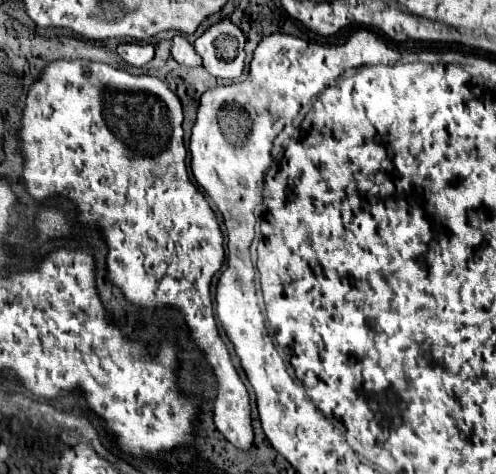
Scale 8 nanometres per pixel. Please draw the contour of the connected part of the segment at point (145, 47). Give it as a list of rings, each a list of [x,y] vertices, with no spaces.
[[[125,42],[117,46],[117,54],[131,66],[145,66],[155,56],[153,44],[141,44],[141,42]]]

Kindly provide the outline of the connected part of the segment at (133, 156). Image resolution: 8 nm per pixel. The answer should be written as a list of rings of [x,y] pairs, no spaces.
[[[57,60],[41,72],[27,96],[19,136],[25,154],[23,178],[27,192],[35,200],[43,202],[53,194],[65,194],[79,206],[81,216],[77,222],[83,228],[103,230],[109,244],[109,278],[125,292],[127,300],[139,308],[173,306],[183,314],[195,344],[205,352],[217,376],[219,392],[213,406],[215,426],[233,446],[251,450],[253,426],[249,392],[219,338],[209,294],[211,278],[225,258],[223,236],[215,212],[187,174],[187,150],[183,146],[181,122],[181,102],[159,78],[134,76],[103,62]]]

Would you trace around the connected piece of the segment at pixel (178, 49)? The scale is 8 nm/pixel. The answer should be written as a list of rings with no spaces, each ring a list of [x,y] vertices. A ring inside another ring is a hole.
[[[177,34],[177,36],[173,38],[171,54],[173,54],[173,58],[175,58],[179,64],[185,64],[185,66],[201,66],[201,58],[199,58],[199,54],[195,52],[193,44],[189,44],[181,34]]]

